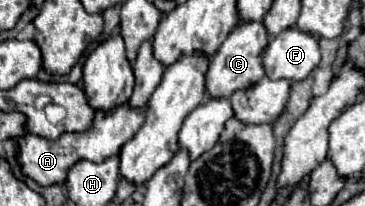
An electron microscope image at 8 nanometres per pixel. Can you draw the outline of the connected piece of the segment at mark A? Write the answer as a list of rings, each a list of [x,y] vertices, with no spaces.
[[[122,104],[110,112],[98,112],[94,116],[94,122],[88,130],[84,132],[74,132],[74,134],[62,134],[58,140],[46,140],[34,134],[26,134],[24,138],[18,140],[20,152],[18,152],[18,162],[22,164],[22,172],[36,180],[42,186],[50,184],[64,184],[70,166],[74,162],[80,162],[82,158],[90,162],[104,162],[106,158],[114,156],[120,152],[120,148],[136,134],[136,130],[144,122],[144,108],[142,110],[132,110],[128,104]]]

